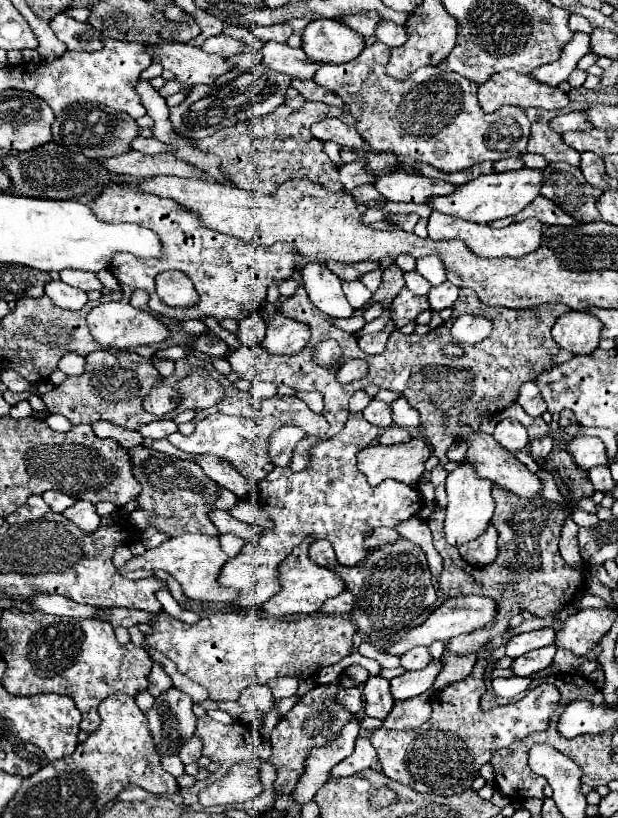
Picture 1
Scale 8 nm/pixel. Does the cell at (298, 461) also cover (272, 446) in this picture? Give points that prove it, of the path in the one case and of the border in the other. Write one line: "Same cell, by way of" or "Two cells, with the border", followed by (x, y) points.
Two cells, with the border (288, 467), (289, 463), (291, 462), (293, 449), (297, 446), (297, 443), (299, 443), (299, 441), (306, 434)

